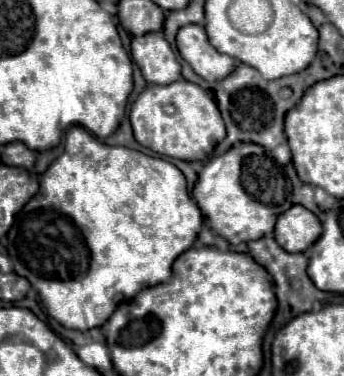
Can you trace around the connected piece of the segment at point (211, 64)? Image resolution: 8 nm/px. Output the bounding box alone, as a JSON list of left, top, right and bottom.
[177,25,235,81]

